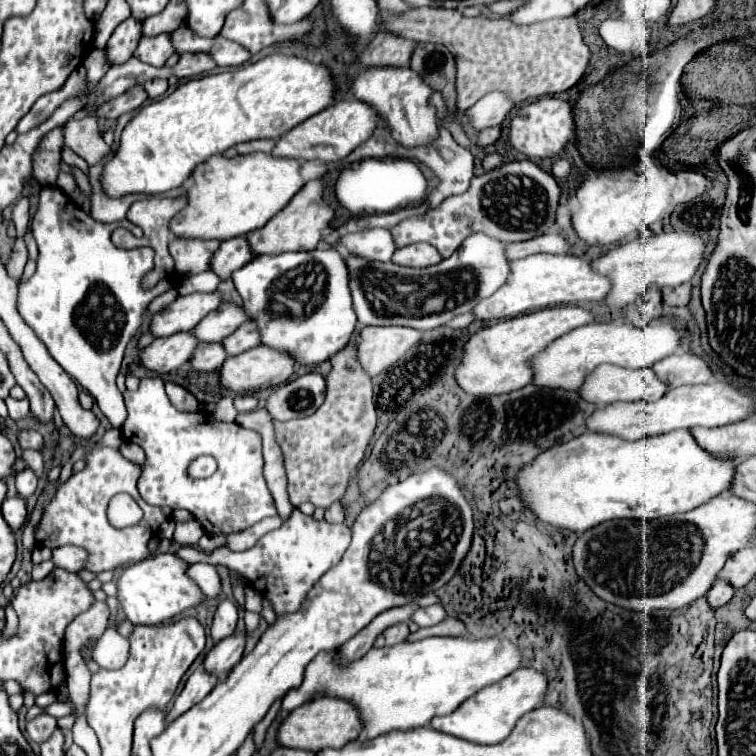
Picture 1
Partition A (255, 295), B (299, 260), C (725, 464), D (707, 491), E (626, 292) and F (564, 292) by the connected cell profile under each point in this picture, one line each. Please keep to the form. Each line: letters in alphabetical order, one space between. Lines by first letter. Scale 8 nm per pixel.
A B
C D
E
F

